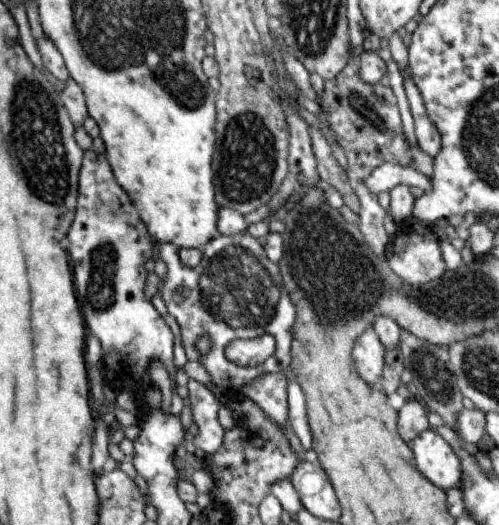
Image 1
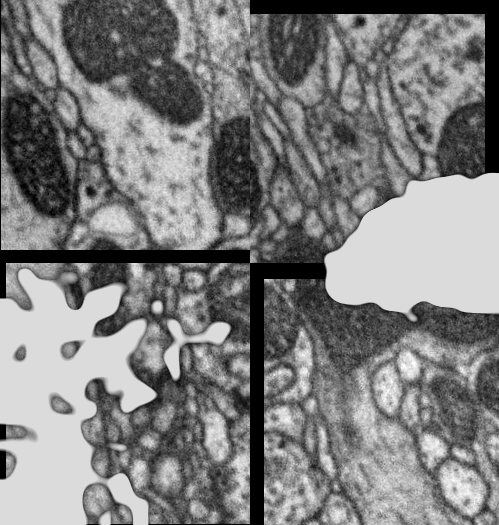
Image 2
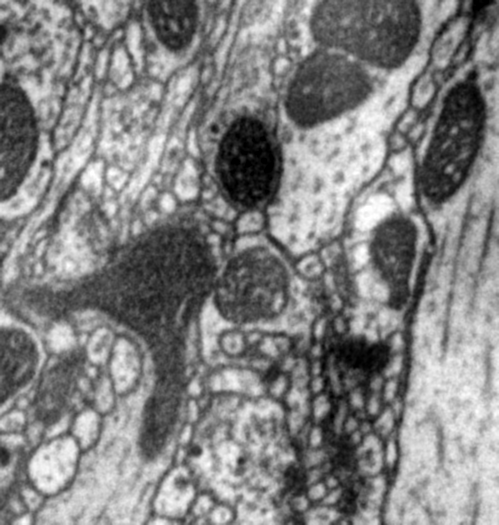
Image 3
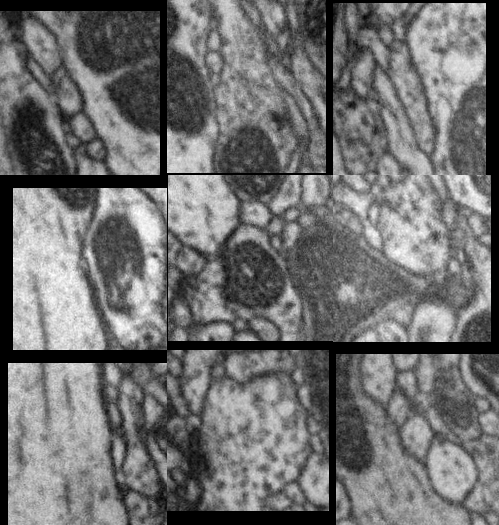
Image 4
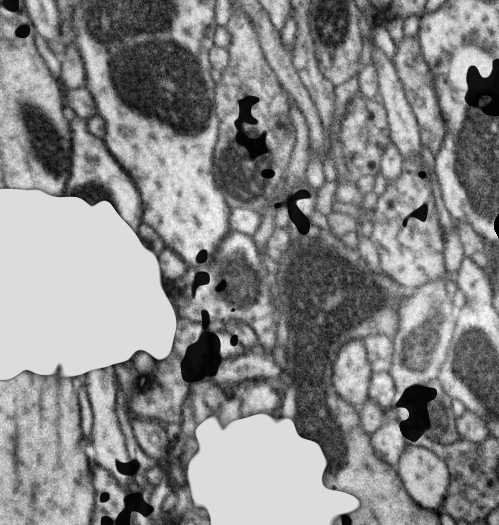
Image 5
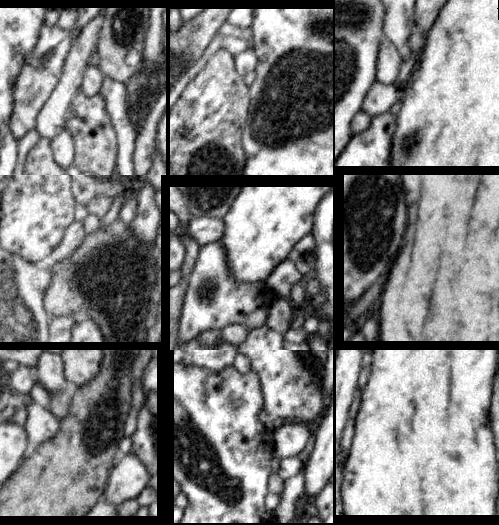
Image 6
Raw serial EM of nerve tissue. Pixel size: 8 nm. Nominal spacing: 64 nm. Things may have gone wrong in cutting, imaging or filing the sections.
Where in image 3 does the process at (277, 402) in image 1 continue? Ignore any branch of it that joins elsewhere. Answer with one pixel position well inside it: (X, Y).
(244, 383)

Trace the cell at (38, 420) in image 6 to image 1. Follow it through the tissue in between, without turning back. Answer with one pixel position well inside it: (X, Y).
(412, 421)

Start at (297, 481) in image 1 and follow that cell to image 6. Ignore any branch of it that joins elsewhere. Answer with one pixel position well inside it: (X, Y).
(126, 480)

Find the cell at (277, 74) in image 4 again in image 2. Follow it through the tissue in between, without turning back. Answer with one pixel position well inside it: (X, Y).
(309, 190)

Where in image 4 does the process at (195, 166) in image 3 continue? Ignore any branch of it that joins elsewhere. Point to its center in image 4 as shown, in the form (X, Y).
(316, 185)

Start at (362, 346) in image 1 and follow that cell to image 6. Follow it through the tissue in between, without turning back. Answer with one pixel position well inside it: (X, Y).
(82, 354)

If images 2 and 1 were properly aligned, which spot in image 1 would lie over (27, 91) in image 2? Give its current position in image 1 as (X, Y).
(36, 78)

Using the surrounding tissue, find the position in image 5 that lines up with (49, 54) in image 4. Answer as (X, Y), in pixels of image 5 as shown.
(51, 29)

